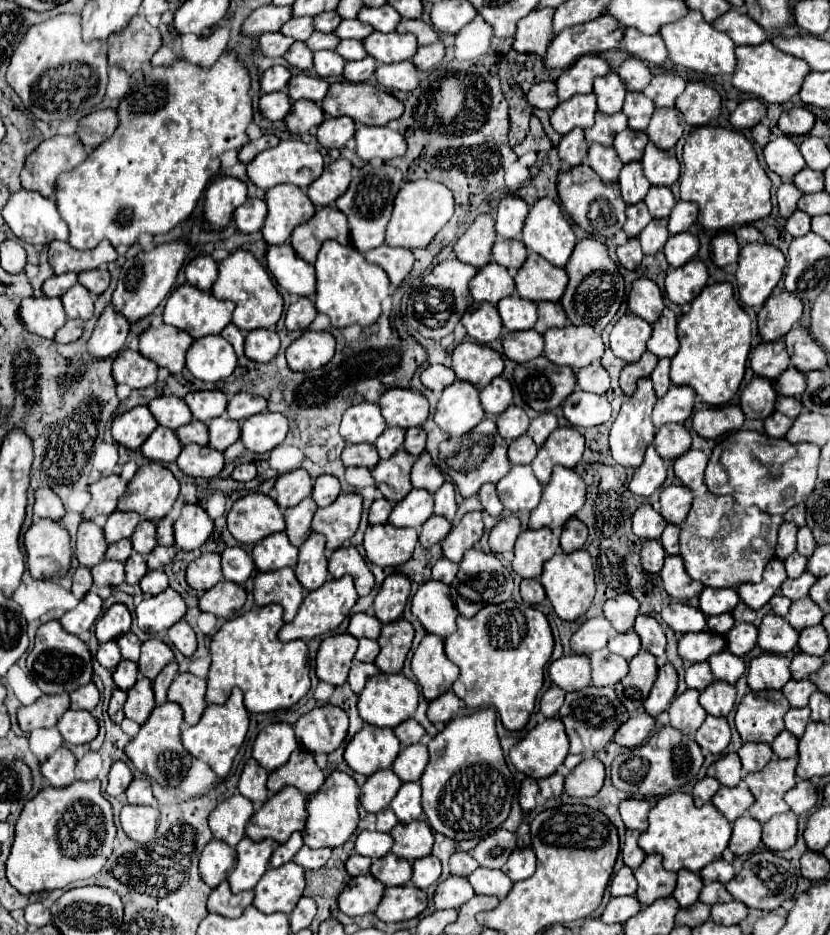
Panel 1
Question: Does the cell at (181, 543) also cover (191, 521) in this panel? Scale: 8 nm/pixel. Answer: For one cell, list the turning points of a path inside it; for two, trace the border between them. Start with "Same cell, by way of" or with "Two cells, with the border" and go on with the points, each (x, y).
Same cell, by way of (188, 532)

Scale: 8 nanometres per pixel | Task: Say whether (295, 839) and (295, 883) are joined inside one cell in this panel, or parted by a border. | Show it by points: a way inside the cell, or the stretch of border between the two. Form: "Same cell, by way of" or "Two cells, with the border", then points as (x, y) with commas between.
Two cells, with the border (271, 867), (281, 868), (281, 865), (285, 865), (285, 863), (290, 863), (293, 860)

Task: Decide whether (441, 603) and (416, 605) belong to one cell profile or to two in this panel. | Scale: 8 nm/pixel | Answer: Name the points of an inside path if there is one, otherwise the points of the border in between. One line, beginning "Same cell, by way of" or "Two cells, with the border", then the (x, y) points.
Same cell, by way of (429, 601)

